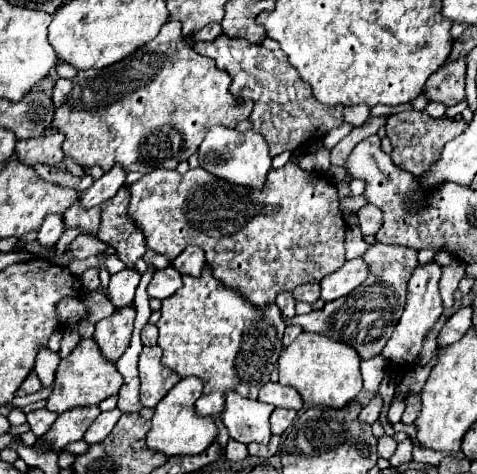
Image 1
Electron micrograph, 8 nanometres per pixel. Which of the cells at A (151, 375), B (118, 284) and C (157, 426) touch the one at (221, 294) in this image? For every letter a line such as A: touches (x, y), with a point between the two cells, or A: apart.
A: touches (165, 365)
B: apart
C: touches (199, 397)

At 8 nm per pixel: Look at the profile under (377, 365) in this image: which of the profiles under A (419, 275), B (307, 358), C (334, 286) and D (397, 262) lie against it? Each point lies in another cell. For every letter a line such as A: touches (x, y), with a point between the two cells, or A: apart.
A: touches (384, 359)
B: touches (361, 374)
C: apart
D: touches (371, 357)

